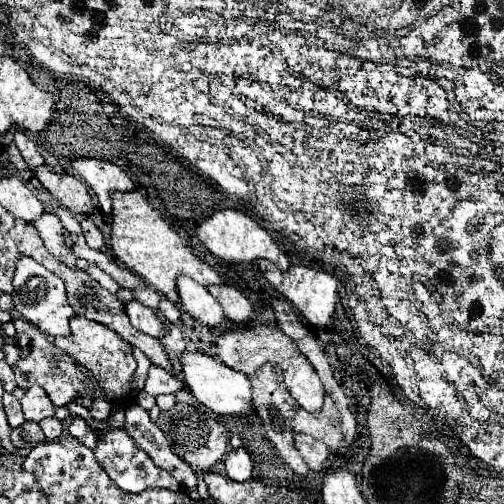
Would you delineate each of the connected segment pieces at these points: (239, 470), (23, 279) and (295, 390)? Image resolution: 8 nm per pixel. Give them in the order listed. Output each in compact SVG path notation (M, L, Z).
M243 447L229 451L227 457L223 459L223 463L225 463L225 473L229 479L235 479L235 481L251 479L253 465L251 465L251 457L247 455L247 451Z
M21 257L17 261L17 269L13 275L13 307L15 311L31 321L33 325L37 325L43 333L51 335L51 337L59 337L59 335L67 335L69 333L69 319L75 315L73 307L67 303L67 291L65 291L65 283L53 275L51 271L47 271L43 265L35 263L35 259L31 257Z
M257 325L257 327L241 327L241 329L229 329L223 335L219 335L215 339L217 345L217 357L229 365L231 369L243 371L245 375L255 375L259 371L261 365L265 363L273 363L279 365L283 369L283 377L285 377L285 385L291 393L291 397L309 413L315 413L323 407L323 397L325 397L325 389L321 387L321 381L315 373L315 369L311 367L311 363L297 349L297 345L279 329L279 327L267 327L267 325Z

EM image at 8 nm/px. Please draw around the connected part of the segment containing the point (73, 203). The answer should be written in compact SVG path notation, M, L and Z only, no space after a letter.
M41 165L35 169L35 177L41 181L41 185L69 211L77 215L91 215L93 213L93 201L83 181L79 181L73 175L57 175L47 165Z

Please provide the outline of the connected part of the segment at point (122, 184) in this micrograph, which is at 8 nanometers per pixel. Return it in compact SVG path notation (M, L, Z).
M89 159L77 167L79 175L85 173L83 181L93 187L93 191L99 197L99 207L105 215L111 213L109 205L109 195L111 191L133 191L135 183L131 177L111 161L101 161L101 159Z

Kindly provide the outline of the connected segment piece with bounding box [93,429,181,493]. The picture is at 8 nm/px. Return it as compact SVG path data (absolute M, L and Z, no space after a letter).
M121 429L119 431L103 431L101 437L97 439L97 447L93 453L95 453L95 459L99 461L99 465L113 479L113 483L127 493L141 493L147 487L165 487L165 489L173 489L173 491L181 489L181 485L167 471L159 469L145 451L137 449L133 439Z

